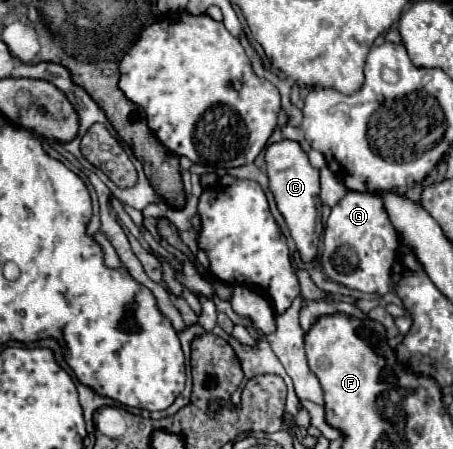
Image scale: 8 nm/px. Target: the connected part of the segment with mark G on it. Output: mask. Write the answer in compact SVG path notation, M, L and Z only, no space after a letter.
M347 191L347 195L331 209L325 225L325 241L321 265L331 281L363 293L385 295L391 291L389 277L399 249L399 237L387 219L383 201L373 193Z

